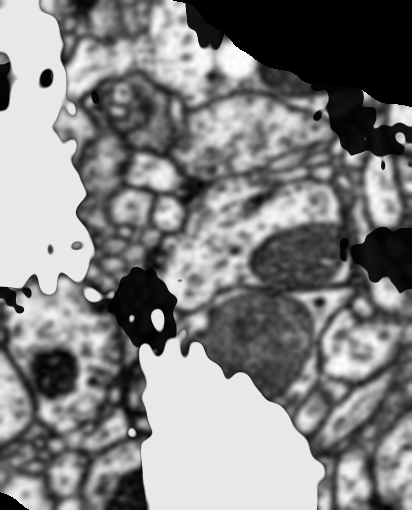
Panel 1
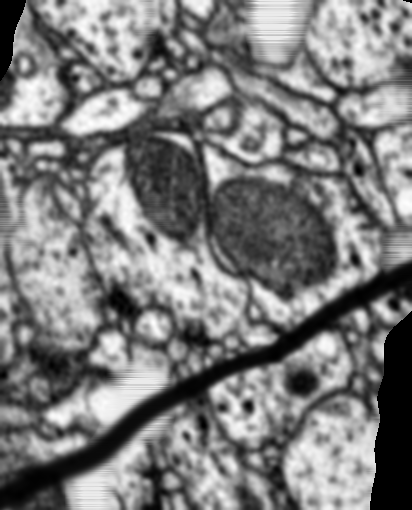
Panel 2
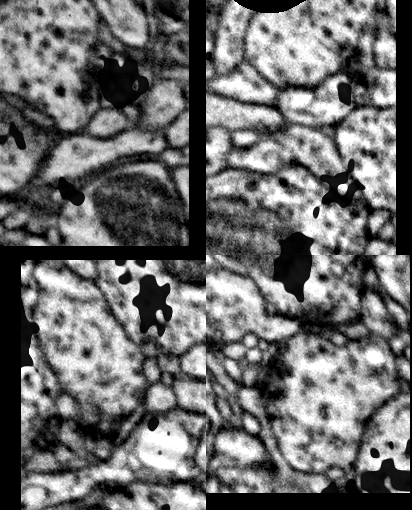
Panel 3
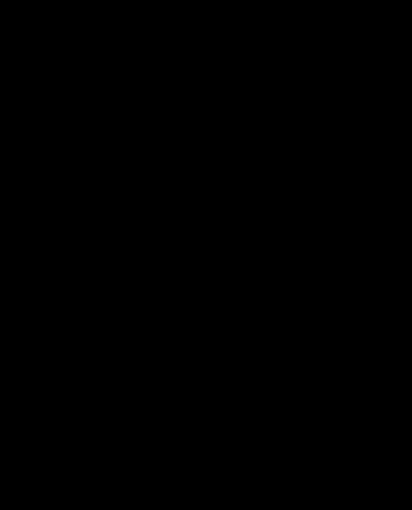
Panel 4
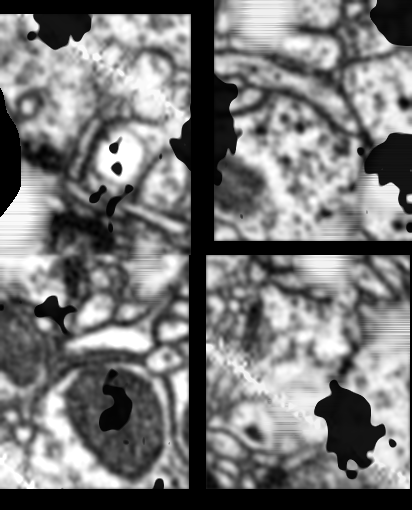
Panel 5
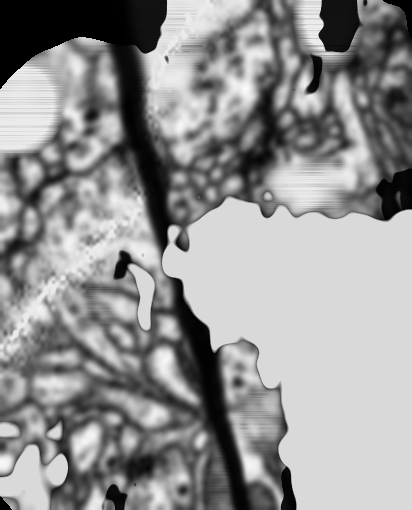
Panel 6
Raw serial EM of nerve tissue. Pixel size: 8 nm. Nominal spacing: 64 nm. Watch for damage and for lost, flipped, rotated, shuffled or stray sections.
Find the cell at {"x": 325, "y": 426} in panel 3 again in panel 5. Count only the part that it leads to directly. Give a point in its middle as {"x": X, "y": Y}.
{"x": 300, "y": 346}

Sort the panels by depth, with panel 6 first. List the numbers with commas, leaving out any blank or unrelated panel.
6, 5, 3, 2, 1

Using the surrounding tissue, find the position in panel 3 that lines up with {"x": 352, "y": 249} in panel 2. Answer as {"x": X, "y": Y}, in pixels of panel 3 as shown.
{"x": 330, "y": 239}

